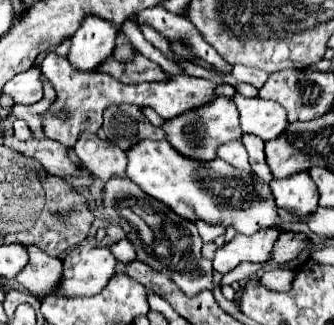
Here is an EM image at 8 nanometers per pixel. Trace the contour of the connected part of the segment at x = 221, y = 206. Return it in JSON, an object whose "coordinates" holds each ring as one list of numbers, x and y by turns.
{"coordinates":[[143,140,127,150,127,176,139,188,167,204,175,214,187,220,205,220,209,224,235,226,241,234,255,234,271,226,305,232,303,224,287,224,275,212,275,200,267,182,259,182,247,172,239,172,221,158,211,162,197,162,181,156,167,140]]}

